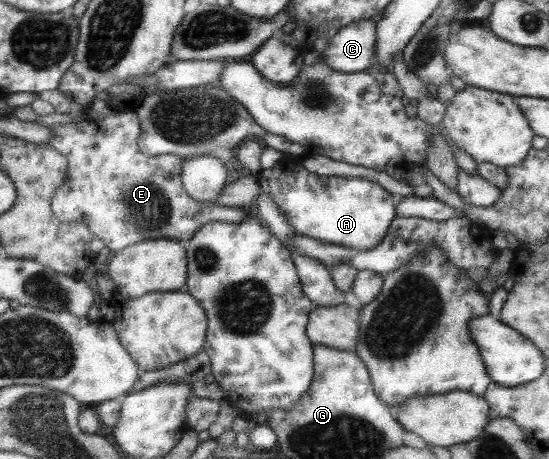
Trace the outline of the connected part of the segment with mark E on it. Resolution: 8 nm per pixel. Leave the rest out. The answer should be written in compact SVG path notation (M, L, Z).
M118 112L110 115L86 115L84 120L50 126L51 137L41 142L41 147L51 147L67 160L67 177L55 191L51 202L52 216L57 225L84 224L94 237L99 237L107 249L119 252L150 239L173 239L186 243L199 228L207 223L243 223L251 216L237 207L225 207L213 202L195 202L182 187L182 163L177 155L165 154L151 157L138 148L141 135L140 119L136 112Z

